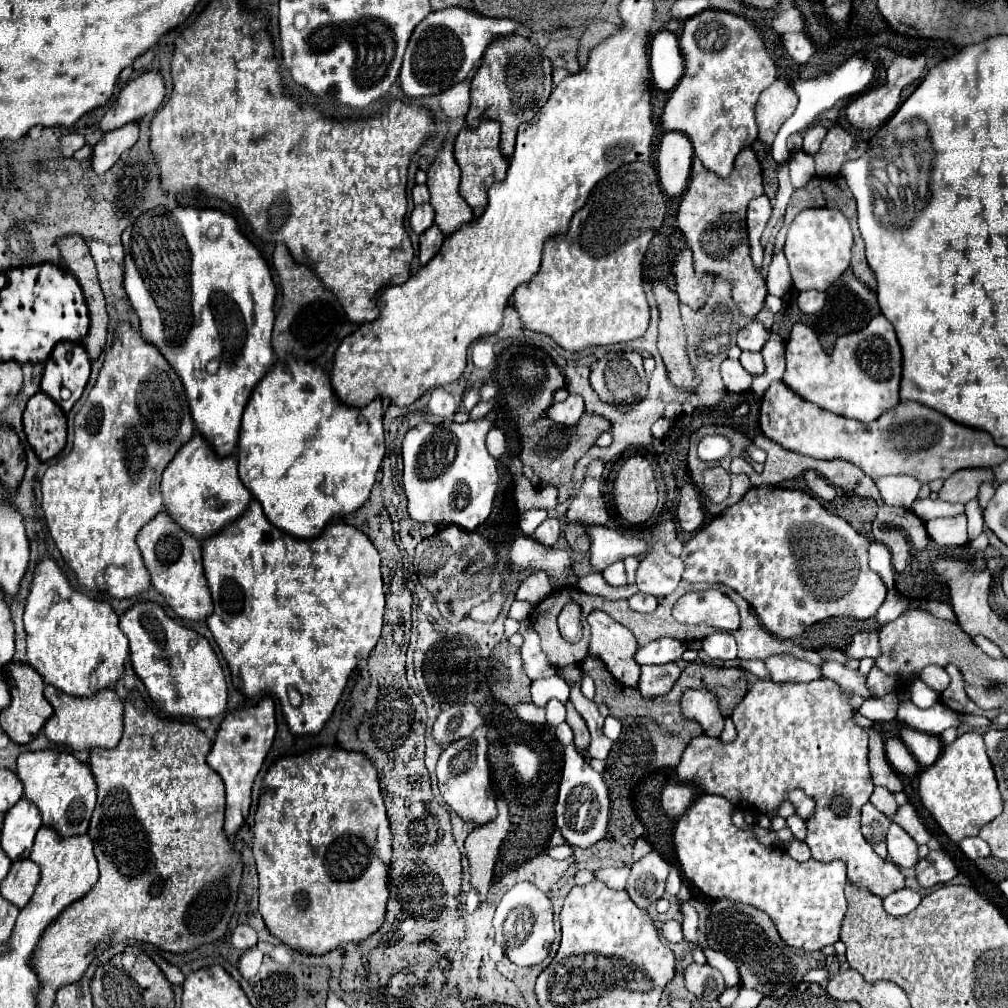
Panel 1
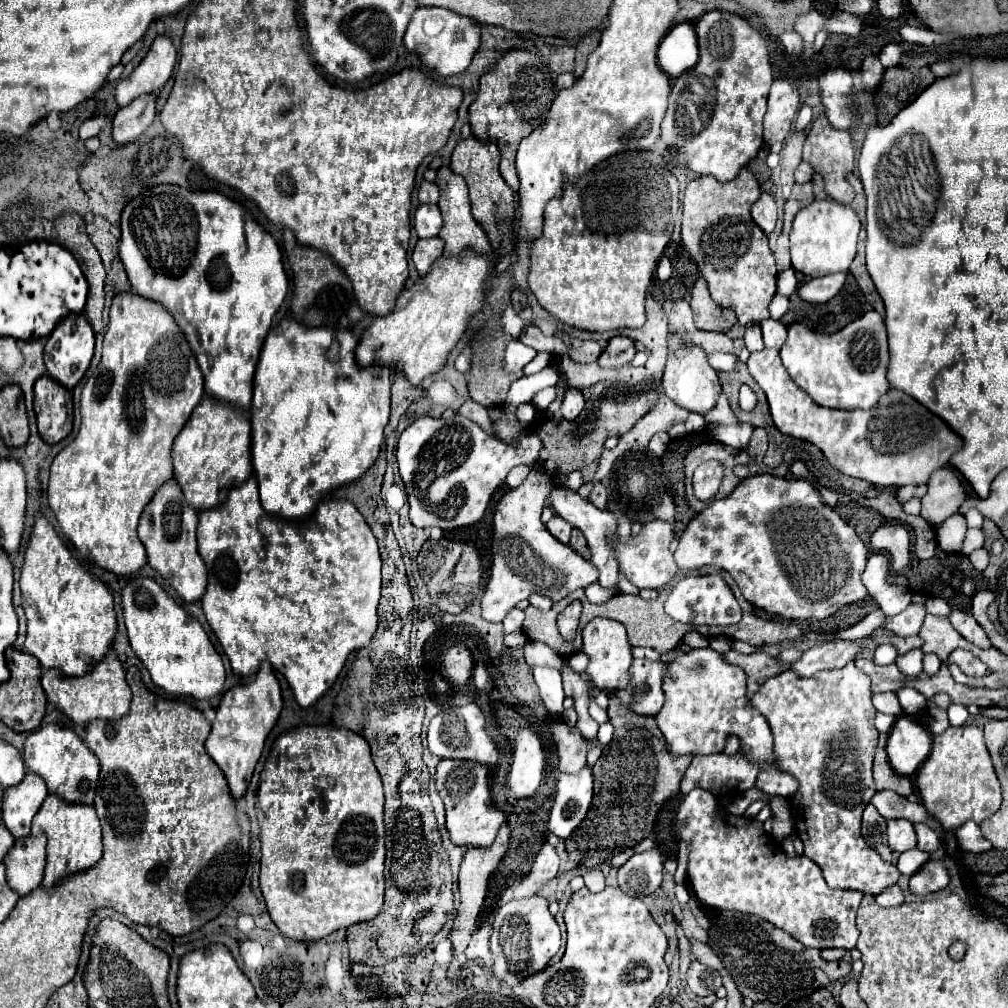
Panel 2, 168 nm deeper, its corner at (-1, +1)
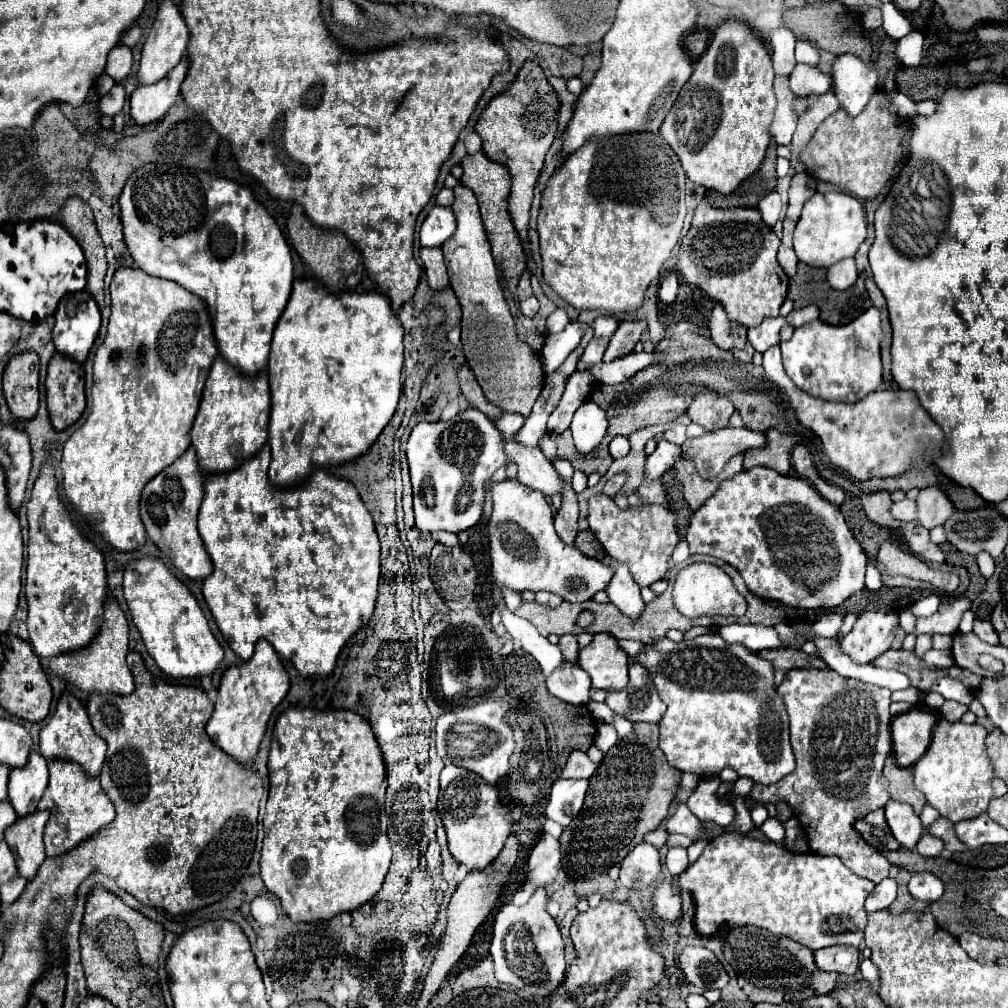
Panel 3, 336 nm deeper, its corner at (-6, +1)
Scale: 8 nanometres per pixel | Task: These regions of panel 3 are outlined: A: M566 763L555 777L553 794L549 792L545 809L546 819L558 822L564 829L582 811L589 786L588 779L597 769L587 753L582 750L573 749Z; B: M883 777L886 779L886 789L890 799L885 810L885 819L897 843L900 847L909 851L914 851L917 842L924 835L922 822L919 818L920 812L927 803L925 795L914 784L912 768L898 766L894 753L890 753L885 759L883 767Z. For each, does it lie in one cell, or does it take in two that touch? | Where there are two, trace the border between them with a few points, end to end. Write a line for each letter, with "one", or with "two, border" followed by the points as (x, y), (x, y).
A: two, border (558, 776), (573, 778), (587, 779)
B: two, border (890, 799), (909, 804), (918, 815)

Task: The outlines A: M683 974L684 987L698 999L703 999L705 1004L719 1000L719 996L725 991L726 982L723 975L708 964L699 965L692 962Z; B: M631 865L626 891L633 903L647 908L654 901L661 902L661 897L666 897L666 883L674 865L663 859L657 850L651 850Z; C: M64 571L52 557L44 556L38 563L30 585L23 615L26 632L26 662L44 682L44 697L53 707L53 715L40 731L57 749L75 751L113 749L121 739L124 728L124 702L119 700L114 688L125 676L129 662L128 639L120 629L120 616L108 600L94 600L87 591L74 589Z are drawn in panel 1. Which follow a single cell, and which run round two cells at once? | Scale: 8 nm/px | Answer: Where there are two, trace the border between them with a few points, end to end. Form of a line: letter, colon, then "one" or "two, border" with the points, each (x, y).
A: one
B: one
C: two, border (44, 684), (50, 684), (70, 696), (81, 698), (92, 696), (105, 688), (113, 689)

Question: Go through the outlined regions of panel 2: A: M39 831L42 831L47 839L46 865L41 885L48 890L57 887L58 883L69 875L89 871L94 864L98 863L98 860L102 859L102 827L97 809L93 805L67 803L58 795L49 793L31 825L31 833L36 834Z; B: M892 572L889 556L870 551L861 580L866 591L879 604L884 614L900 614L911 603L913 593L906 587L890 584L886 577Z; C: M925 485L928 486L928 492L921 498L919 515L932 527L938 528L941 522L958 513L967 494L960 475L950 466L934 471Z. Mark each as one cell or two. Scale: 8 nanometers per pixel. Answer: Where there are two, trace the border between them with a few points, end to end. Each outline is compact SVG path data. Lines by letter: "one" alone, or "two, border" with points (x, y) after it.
A: one
B: one
C: one

